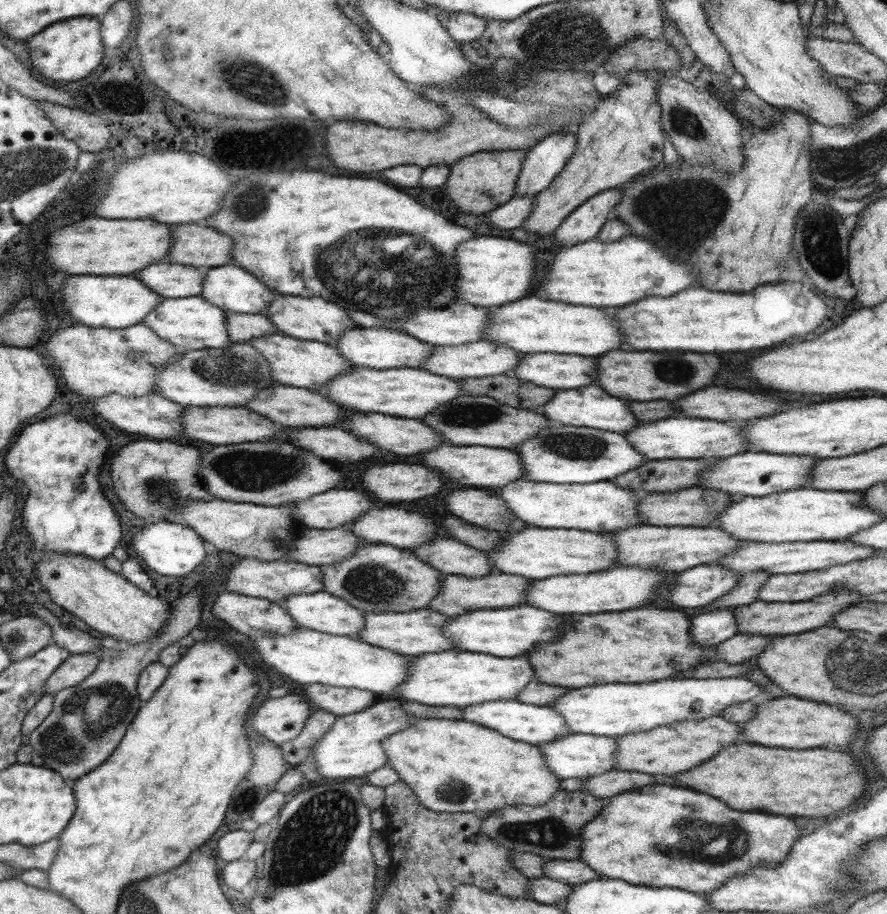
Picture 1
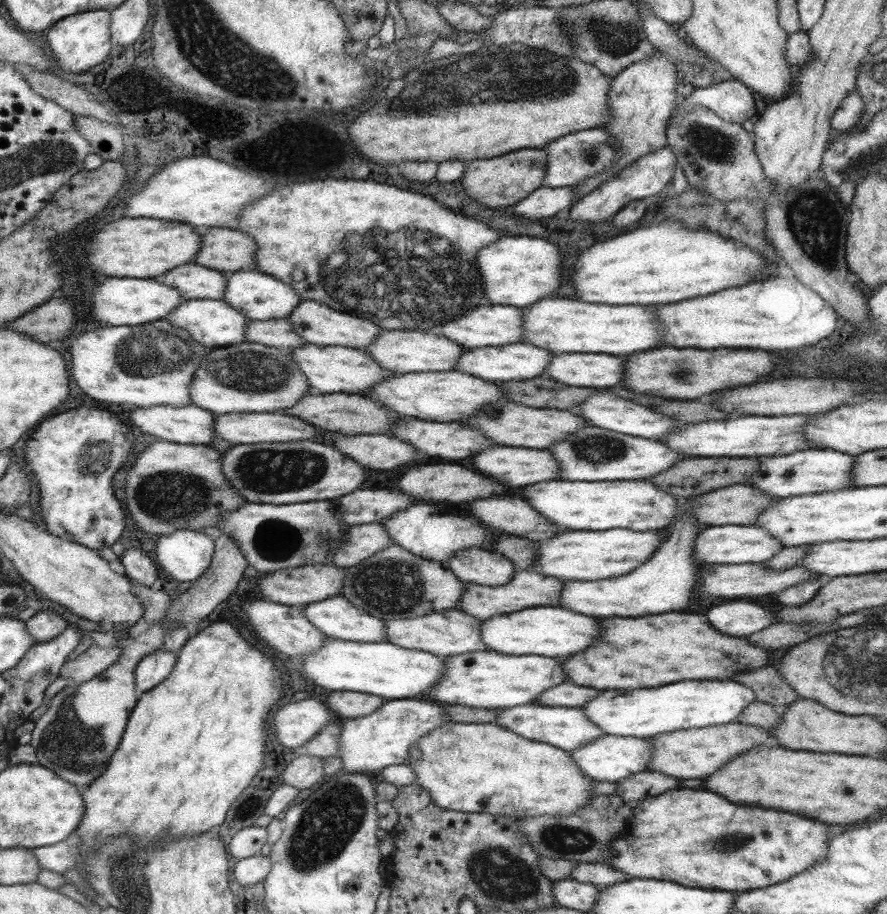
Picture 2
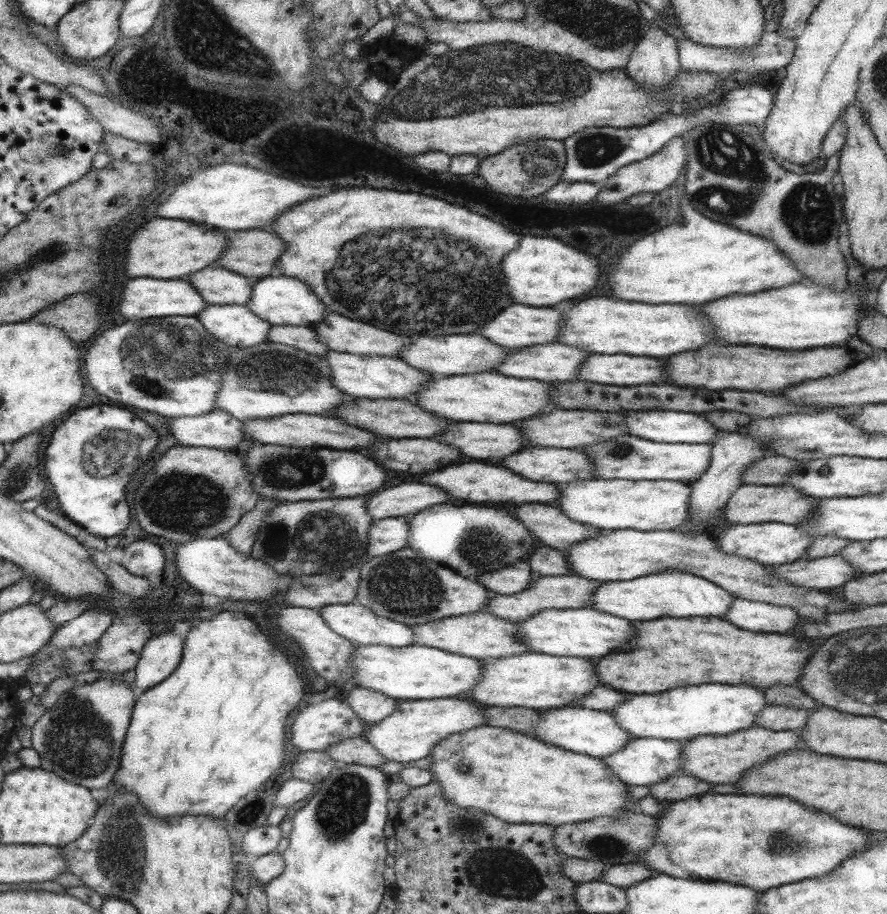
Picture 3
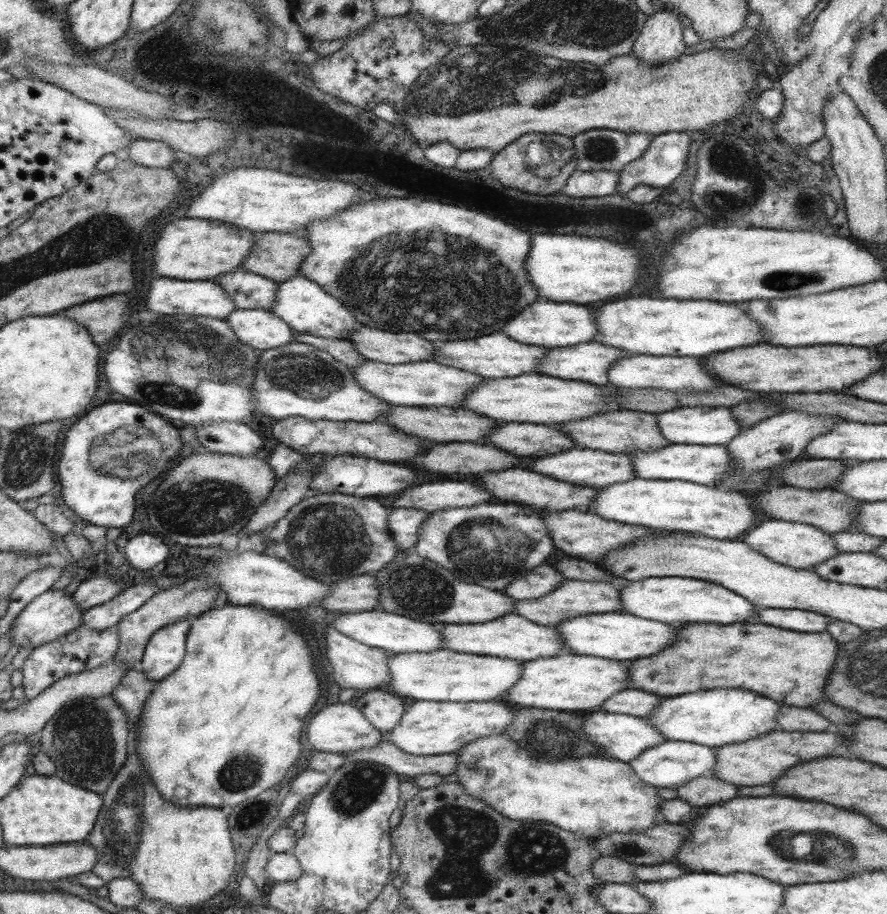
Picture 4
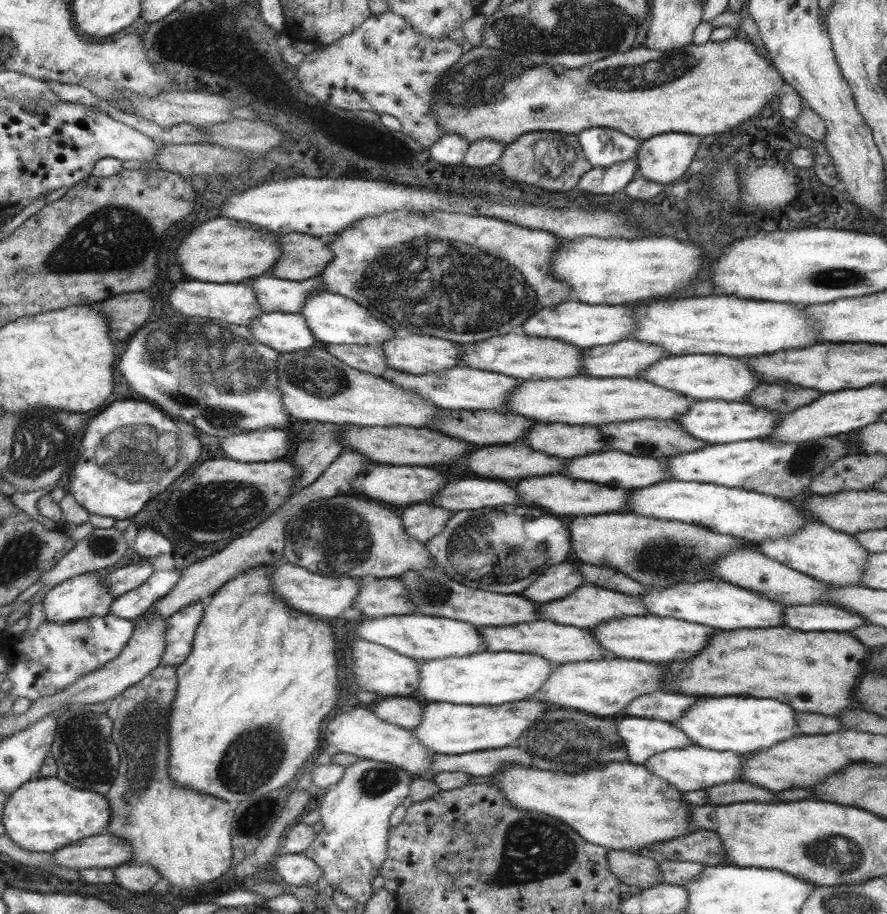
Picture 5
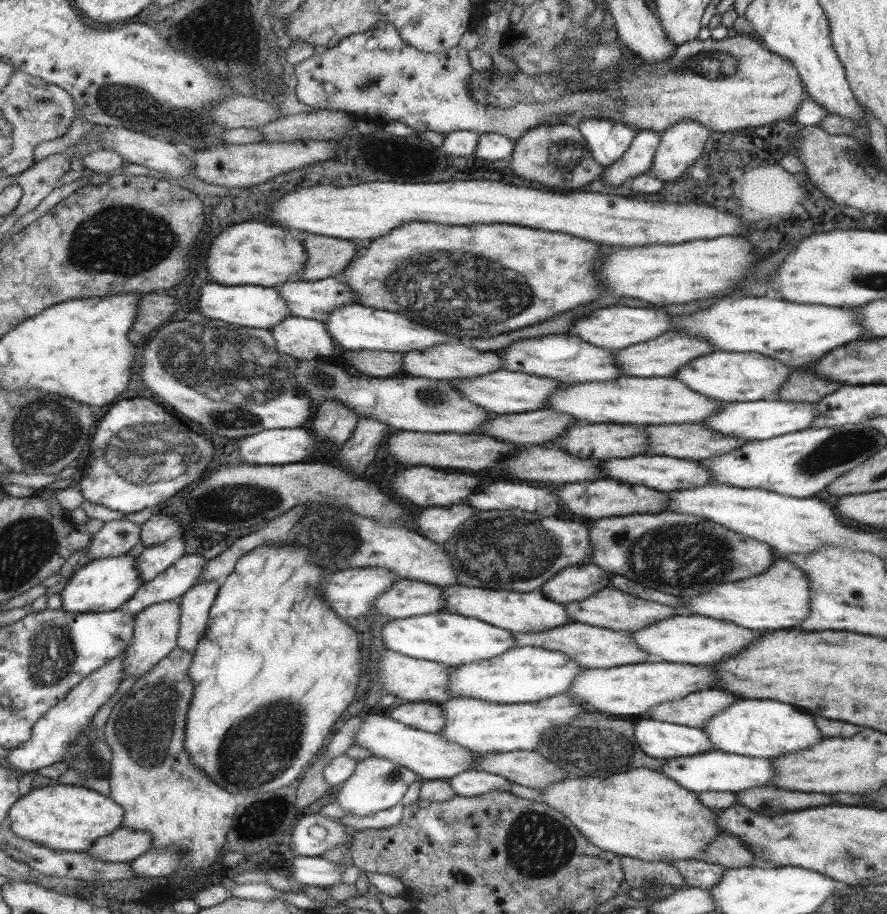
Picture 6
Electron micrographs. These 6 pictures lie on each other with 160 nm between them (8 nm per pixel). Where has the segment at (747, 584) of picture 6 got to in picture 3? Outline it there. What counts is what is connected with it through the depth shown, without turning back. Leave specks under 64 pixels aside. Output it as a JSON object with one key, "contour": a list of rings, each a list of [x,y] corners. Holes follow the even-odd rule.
{"contour":[[[666,570],[628,581],[600,583],[593,593],[591,608],[596,609],[597,612],[621,616],[625,620],[637,620],[637,623],[641,620],[663,618],[663,616],[681,619],[690,617],[722,619],[732,607],[733,599],[734,597],[720,585],[715,585],[695,573]]]}

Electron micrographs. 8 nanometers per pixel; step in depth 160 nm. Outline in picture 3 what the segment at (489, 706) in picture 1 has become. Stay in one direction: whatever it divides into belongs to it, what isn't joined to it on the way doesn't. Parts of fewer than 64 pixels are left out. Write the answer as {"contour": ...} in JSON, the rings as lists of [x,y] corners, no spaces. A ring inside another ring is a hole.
{"contour":[[[569,706],[540,711],[540,719],[535,725],[533,738],[567,752],[601,759],[621,751],[634,736],[617,724],[612,713]]]}

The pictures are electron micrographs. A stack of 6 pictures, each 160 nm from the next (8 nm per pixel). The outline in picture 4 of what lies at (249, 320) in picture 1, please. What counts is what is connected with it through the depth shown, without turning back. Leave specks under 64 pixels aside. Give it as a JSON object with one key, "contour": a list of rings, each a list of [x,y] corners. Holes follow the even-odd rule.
{"contour":[[[297,333],[296,341],[301,344],[308,344],[317,350],[325,351],[334,357],[341,364],[346,364],[351,369],[361,364],[363,358],[357,349],[345,339],[321,338],[307,333]]]}

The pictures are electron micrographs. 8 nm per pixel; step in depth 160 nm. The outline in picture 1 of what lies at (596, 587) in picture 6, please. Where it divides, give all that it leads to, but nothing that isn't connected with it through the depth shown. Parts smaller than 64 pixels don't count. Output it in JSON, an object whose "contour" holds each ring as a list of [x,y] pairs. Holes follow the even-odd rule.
{"contour":[[[443,535],[436,536],[433,540],[428,540],[417,548],[411,548],[411,552],[428,565],[436,568],[440,574],[477,577],[487,576],[493,570],[484,552]]]}

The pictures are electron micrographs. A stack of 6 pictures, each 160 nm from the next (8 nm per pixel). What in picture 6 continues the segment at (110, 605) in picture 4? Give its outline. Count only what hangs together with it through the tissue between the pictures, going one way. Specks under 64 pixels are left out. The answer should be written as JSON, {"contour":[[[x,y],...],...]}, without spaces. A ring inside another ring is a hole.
{"contour":[[[197,554],[183,555],[167,570],[159,573],[137,591],[123,610],[136,616],[145,608],[163,601],[178,600],[182,594],[198,582],[206,565],[206,560]]]}

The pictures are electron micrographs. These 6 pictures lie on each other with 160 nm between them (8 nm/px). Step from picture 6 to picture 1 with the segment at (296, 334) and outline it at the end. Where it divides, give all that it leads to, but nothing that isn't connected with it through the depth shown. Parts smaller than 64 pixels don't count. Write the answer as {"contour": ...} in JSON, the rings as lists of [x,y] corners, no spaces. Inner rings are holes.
{"contour":[[[186,296],[185,298],[163,298],[157,306],[145,317],[144,325],[148,326],[161,340],[169,341],[173,346],[183,350],[199,350],[208,348],[223,348],[231,342],[228,335],[226,311],[209,304],[204,297]]]}

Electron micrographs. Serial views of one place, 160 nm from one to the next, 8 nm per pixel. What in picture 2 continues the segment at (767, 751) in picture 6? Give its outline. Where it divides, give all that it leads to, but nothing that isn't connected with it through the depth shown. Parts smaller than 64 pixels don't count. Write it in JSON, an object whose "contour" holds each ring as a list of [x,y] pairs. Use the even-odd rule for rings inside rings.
{"contour":[[[683,680],[658,688],[605,689],[580,707],[605,735],[649,740],[665,732],[729,724],[754,700],[755,693],[736,681]]]}

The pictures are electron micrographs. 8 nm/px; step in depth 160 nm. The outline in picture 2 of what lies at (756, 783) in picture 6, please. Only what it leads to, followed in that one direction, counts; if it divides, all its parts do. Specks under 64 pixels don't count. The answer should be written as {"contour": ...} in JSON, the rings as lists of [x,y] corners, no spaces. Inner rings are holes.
{"contour":[[[603,735],[595,741],[572,751],[572,761],[590,778],[597,782],[619,782],[638,772],[649,770],[649,751],[651,744],[648,739]]]}

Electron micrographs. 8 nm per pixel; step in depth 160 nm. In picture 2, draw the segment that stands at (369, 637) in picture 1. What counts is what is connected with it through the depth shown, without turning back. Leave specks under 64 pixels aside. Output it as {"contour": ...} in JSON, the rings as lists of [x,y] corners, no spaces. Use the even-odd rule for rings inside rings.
{"contour":[[[457,609],[432,613],[413,619],[389,620],[384,622],[385,642],[399,645],[400,648],[429,652],[439,658],[465,655],[469,652],[485,651],[480,638],[481,620]]]}

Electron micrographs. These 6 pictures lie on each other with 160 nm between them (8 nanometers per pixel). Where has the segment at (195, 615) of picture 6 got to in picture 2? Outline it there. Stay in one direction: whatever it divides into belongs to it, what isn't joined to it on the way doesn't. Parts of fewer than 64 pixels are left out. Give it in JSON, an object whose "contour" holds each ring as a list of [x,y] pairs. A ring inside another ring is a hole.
{"contour":[[[157,650],[141,660],[136,670],[136,684],[139,696],[152,691],[157,684],[164,683],[176,664],[176,653]]]}

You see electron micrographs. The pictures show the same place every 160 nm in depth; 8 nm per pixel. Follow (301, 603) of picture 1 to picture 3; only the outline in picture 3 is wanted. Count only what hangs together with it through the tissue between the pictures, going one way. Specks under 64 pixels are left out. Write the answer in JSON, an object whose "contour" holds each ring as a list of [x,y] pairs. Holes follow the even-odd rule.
{"contour":[[[355,602],[350,604],[335,604],[318,610],[325,624],[332,632],[345,640],[351,641],[355,646],[380,645],[390,648],[404,648],[415,644],[413,629],[408,625],[401,624],[400,621],[389,620],[381,616],[376,616],[369,608],[357,605]]]}

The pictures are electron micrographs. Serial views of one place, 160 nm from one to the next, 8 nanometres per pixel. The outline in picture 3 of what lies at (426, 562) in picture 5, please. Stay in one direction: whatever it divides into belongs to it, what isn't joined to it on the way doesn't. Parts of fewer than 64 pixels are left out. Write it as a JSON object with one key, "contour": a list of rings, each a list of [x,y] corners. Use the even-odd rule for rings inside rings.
{"contour":[[[363,496],[353,498],[332,498],[321,500],[298,500],[281,502],[272,508],[255,537],[251,557],[265,561],[279,574],[297,575],[325,574],[334,570],[347,570],[367,560],[368,530],[373,518],[369,516]]]}

